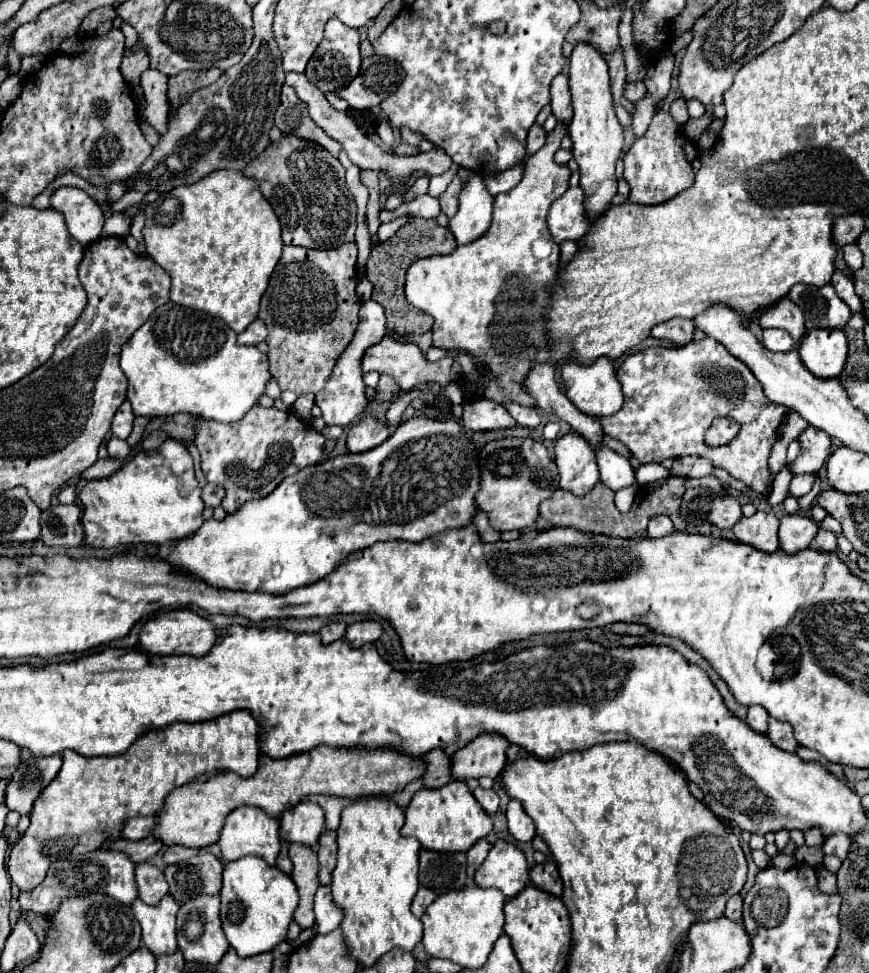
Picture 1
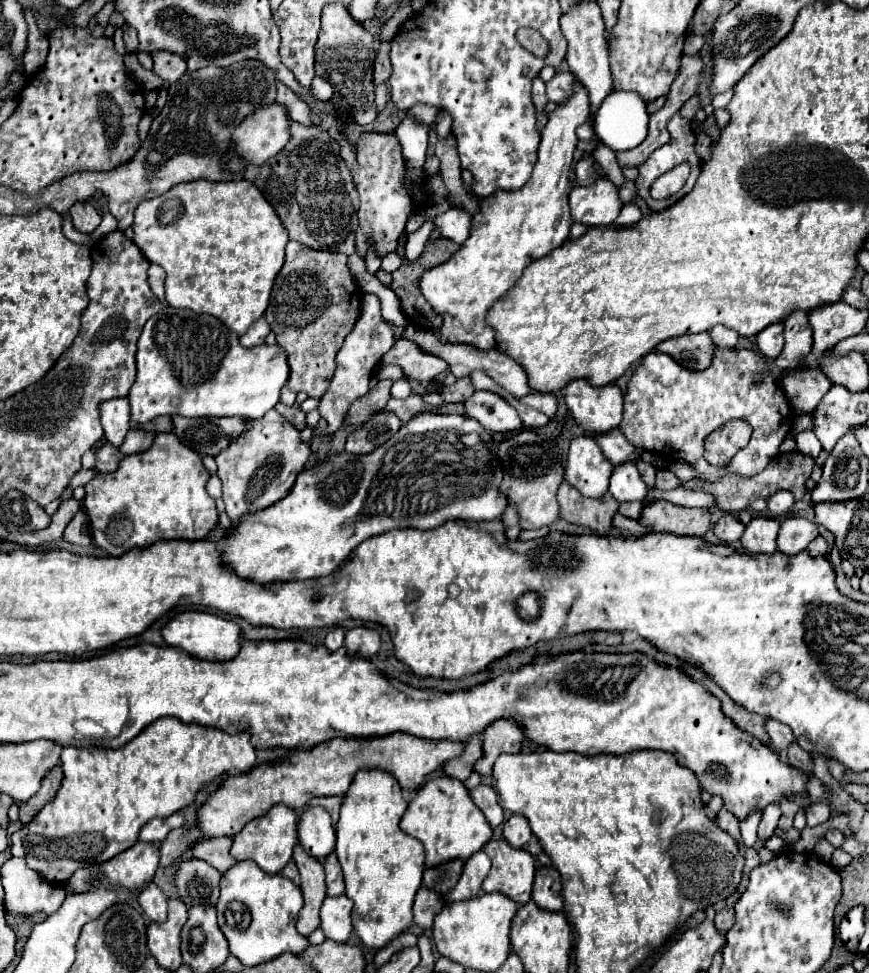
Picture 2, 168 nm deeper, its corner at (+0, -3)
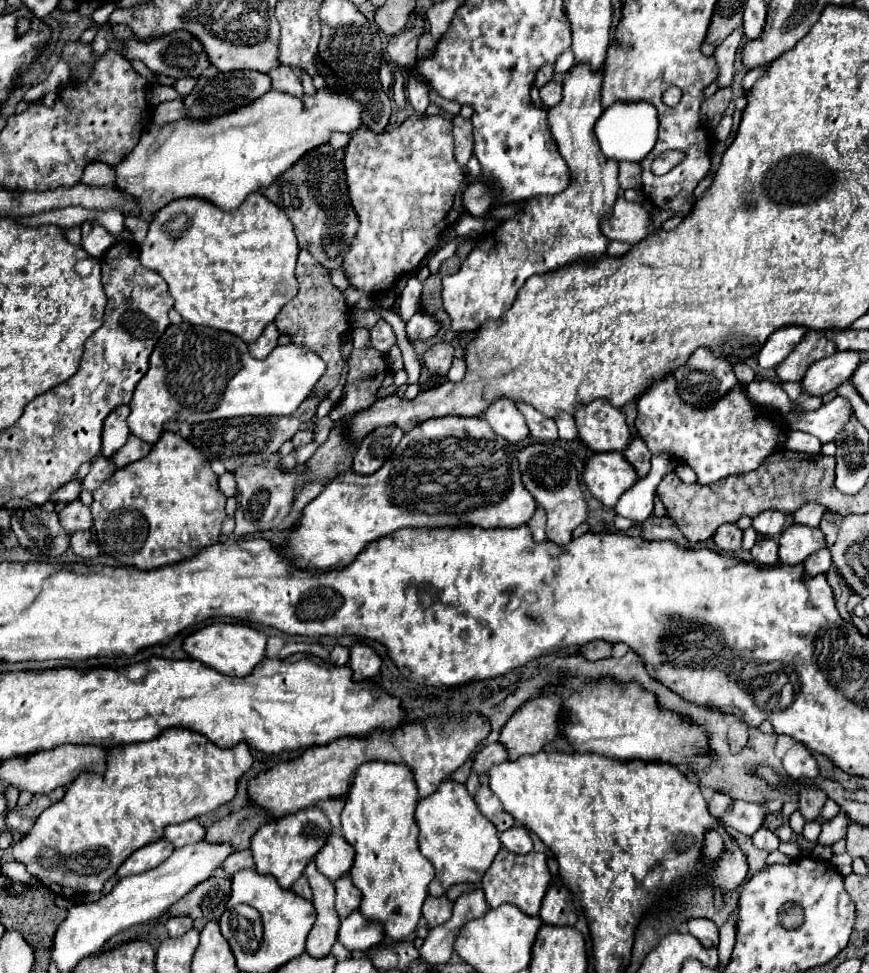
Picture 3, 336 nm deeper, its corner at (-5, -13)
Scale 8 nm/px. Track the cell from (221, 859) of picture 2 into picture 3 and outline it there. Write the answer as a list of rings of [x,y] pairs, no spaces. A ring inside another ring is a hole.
[[[237,851],[229,859],[225,859],[225,863],[221,865],[221,869],[229,877],[233,877],[241,869],[251,869],[251,867],[253,867],[253,859],[251,859],[251,853],[249,851]]]

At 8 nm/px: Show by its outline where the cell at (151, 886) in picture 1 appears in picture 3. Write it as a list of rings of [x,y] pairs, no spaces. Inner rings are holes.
[[[169,917],[165,921],[165,927],[169,931],[169,937],[181,937],[187,929],[193,927],[191,917]]]

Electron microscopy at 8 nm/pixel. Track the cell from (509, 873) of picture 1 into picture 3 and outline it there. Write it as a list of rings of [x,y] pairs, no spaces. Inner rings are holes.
[[[501,847],[493,865],[489,867],[489,871],[485,873],[485,877],[481,881],[481,889],[483,889],[485,899],[491,909],[497,909],[503,903],[513,903],[523,913],[537,915],[539,907],[541,907],[541,899],[543,899],[549,883],[551,883],[551,873],[547,869],[543,853],[531,851],[527,855],[515,855],[511,851],[505,851],[505,847]]]

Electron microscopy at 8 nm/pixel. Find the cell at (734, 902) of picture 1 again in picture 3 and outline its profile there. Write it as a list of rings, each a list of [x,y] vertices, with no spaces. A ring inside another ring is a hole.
[[[689,919],[687,927],[689,927],[689,933],[703,943],[703,947],[717,947],[719,927],[711,919]]]

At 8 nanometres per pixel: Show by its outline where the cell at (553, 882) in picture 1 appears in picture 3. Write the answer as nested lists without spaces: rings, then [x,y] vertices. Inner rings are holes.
[[[551,885],[543,897],[539,917],[547,925],[575,925],[577,913],[571,893],[563,885]]]

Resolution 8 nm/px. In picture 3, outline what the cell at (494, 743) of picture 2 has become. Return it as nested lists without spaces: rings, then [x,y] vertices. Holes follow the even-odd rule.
[[[539,697],[521,705],[505,723],[499,735],[499,743],[507,749],[507,761],[513,761],[519,755],[533,755],[541,751],[545,743],[553,741],[559,735],[559,717],[561,717],[561,699]]]

